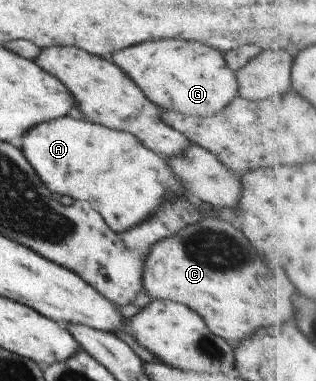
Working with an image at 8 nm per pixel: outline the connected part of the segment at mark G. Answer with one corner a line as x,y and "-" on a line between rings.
152,40
134,44
130,48
118,50
112,54
112,62
125,72
125,75
141,89
143,95
159,109
174,111
184,116
208,116
220,112
224,106
230,104
231,98
236,92
234,76
224,66
222,56
216,50
210,50
208,46
186,42
186,40

